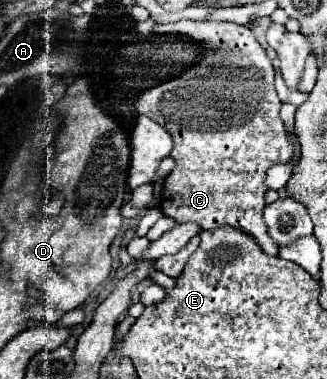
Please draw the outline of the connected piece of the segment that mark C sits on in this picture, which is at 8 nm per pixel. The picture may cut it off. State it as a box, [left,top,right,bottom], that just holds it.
[135,21,293,255]

